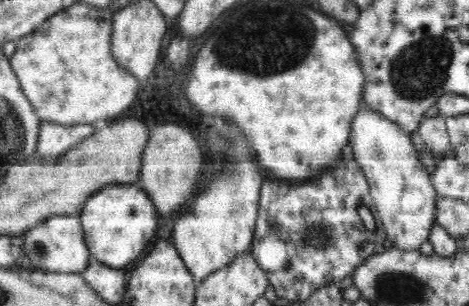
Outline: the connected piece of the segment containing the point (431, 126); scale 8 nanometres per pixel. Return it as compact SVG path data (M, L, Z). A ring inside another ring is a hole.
M440 114L435 117L424 118L417 130L422 142L430 148L430 152L436 160L452 155L452 145L445 120L446 117Z

